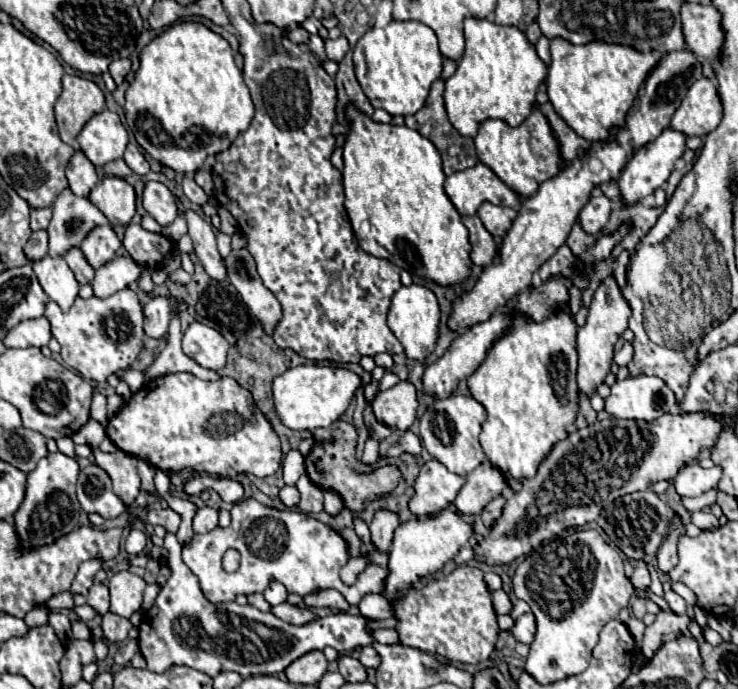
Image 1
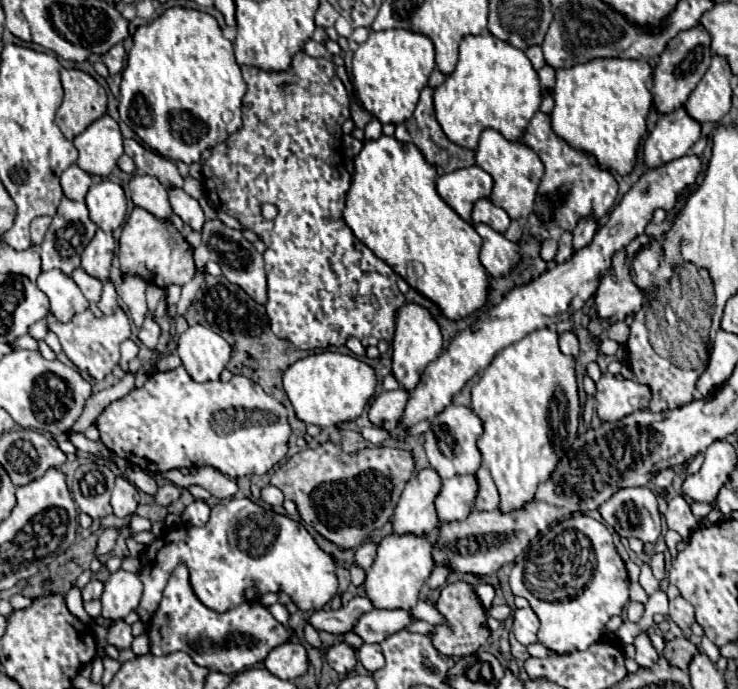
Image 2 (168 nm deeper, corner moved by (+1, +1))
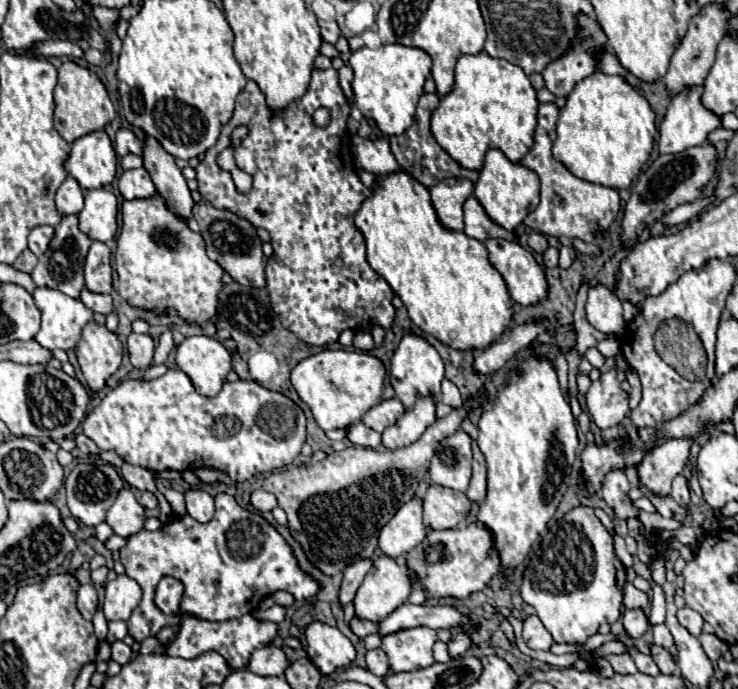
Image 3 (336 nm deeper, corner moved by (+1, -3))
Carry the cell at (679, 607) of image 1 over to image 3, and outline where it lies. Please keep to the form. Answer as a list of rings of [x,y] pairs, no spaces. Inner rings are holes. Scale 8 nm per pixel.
[[[683,607],[683,609],[677,611],[677,619],[679,619],[679,623],[681,623],[691,635],[699,637],[699,633],[701,633],[701,629],[703,629],[703,619],[701,619],[701,615],[699,615],[697,611],[693,611],[693,609],[689,609],[689,607]]]

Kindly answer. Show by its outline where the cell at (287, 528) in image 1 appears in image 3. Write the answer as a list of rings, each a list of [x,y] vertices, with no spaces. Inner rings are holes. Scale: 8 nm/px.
[[[219,493],[215,497],[215,517],[209,523],[197,523],[189,515],[173,517],[153,533],[139,531],[137,535],[131,535],[127,545],[119,553],[127,575],[135,579],[143,589],[141,605],[127,621],[129,635],[133,635],[135,641],[143,641],[145,637],[155,637],[163,627],[177,625],[179,621],[177,617],[163,619],[163,613],[155,605],[155,587],[159,585],[161,577],[167,575],[179,579],[185,585],[181,611],[207,621],[227,621],[233,617],[241,617],[243,613],[253,613],[259,607],[259,603],[265,597],[273,595],[275,591],[289,591],[297,601],[309,601],[323,589],[323,583],[317,577],[305,573],[299,567],[297,557],[289,547],[289,543],[285,541],[285,537],[263,515],[239,507],[237,501],[227,493]]]

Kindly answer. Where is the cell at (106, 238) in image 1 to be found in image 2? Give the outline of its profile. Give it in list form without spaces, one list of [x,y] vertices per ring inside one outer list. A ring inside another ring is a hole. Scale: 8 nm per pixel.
[[[97,229],[95,237],[91,239],[91,243],[85,247],[81,255],[83,271],[105,283],[109,279],[113,249],[115,249],[115,239],[109,233]]]

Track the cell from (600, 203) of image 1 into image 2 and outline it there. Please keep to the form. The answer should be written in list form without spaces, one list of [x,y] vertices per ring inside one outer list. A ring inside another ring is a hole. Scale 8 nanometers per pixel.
[[[581,219],[577,223],[577,227],[573,229],[573,249],[579,251],[579,249],[583,249],[583,245],[589,245],[595,231],[597,231],[597,221]]]

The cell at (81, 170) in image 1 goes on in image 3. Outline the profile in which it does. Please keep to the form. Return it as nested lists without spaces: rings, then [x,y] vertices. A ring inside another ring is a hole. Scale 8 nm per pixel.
[[[67,177],[55,195],[55,205],[61,215],[67,213],[79,213],[83,209],[83,189],[73,177]]]

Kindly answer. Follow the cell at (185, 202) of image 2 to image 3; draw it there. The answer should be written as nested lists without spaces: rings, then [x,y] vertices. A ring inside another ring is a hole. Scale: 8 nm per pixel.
[[[145,139],[143,147],[143,167],[149,171],[157,193],[165,199],[167,207],[181,219],[189,219],[193,215],[195,201],[187,187],[181,169],[175,165],[175,159],[163,151],[163,147],[153,139]]]

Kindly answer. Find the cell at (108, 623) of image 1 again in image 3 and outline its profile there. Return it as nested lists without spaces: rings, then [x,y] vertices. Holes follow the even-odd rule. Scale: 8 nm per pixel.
[[[115,641],[111,645],[111,659],[119,665],[125,665],[131,659],[131,647],[125,641]]]

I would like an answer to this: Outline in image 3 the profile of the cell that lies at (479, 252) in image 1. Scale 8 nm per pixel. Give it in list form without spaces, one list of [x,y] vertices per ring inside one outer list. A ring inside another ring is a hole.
[[[487,239],[485,247],[489,251],[491,265],[505,279],[513,301],[521,305],[531,305],[547,295],[543,269],[537,265],[531,251],[507,239]]]

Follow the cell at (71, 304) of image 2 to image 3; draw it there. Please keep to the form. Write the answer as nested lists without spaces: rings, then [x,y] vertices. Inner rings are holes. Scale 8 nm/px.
[[[37,287],[33,299],[41,309],[41,329],[35,341],[49,351],[57,347],[65,351],[73,349],[79,343],[83,325],[93,319],[93,311],[83,301],[49,287]]]

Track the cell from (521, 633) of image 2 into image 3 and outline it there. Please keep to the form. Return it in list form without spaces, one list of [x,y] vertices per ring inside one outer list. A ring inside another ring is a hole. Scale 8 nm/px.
[[[529,615],[523,621],[523,639],[525,639],[529,649],[549,651],[549,647],[553,645],[553,639],[551,639],[549,631],[543,627],[543,623],[539,621],[537,615]]]

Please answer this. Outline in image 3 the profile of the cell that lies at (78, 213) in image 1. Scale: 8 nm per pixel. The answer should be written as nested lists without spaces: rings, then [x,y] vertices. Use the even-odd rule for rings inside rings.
[[[65,215],[61,219],[61,223],[55,227],[55,237],[49,243],[49,249],[39,257],[39,263],[31,273],[35,285],[37,287],[47,285],[47,287],[59,289],[61,293],[65,293],[69,297],[79,297],[79,289],[85,287],[83,263],[85,263],[85,255],[89,251],[89,245],[91,245],[91,239],[79,229],[77,215]]]

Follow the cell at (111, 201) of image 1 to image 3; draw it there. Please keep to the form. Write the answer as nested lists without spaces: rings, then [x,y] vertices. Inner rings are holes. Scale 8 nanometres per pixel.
[[[89,189],[85,195],[85,207],[79,213],[79,229],[95,241],[111,241],[117,233],[117,197],[107,189]]]

